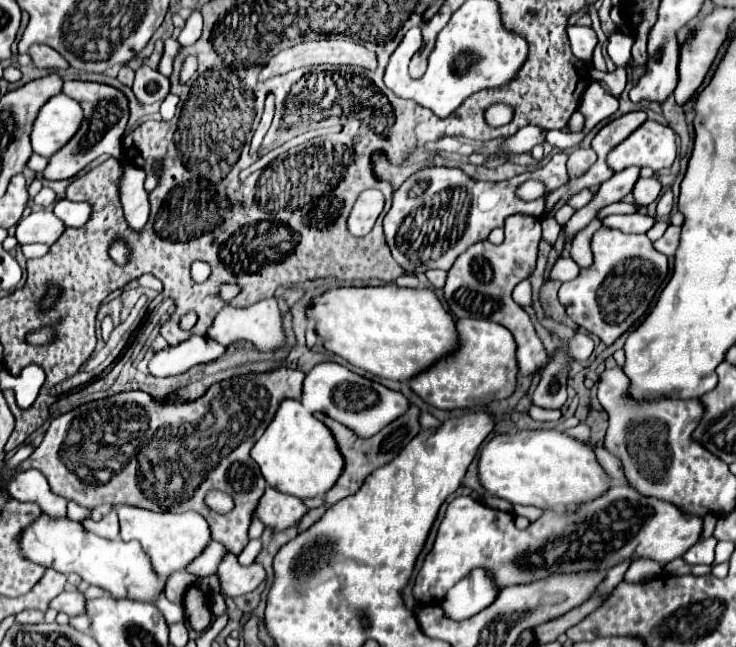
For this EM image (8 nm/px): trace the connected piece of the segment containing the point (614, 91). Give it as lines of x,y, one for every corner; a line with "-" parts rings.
616,67
614,73
595,73
595,68
591,68
590,76
596,81
603,81
610,87
610,95
620,99
620,93
626,87
626,69

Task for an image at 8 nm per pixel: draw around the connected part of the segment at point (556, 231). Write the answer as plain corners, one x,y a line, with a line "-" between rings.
549,217
541,221
541,227
542,227
542,241
554,245
560,234
561,226
557,223
557,221
553,217

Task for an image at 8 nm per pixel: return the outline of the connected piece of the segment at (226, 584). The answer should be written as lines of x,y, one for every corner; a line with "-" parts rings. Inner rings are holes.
227,553
222,557
216,575
220,579
220,593
224,597
244,595
244,593
248,593
248,589
254,591
260,583
266,581
266,571
260,563
242,567
237,556
232,553
-
234,589
244,589
244,591
234,591

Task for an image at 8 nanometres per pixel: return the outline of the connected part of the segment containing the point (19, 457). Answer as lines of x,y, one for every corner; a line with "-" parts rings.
22,445
22,447
20,447
20,449
18,449
18,451
16,451
8,461
6,461
6,465
8,465
10,469
18,467
18,465
20,465
20,463
22,463
22,461
32,453
32,451
34,451
34,447
32,447
32,445

